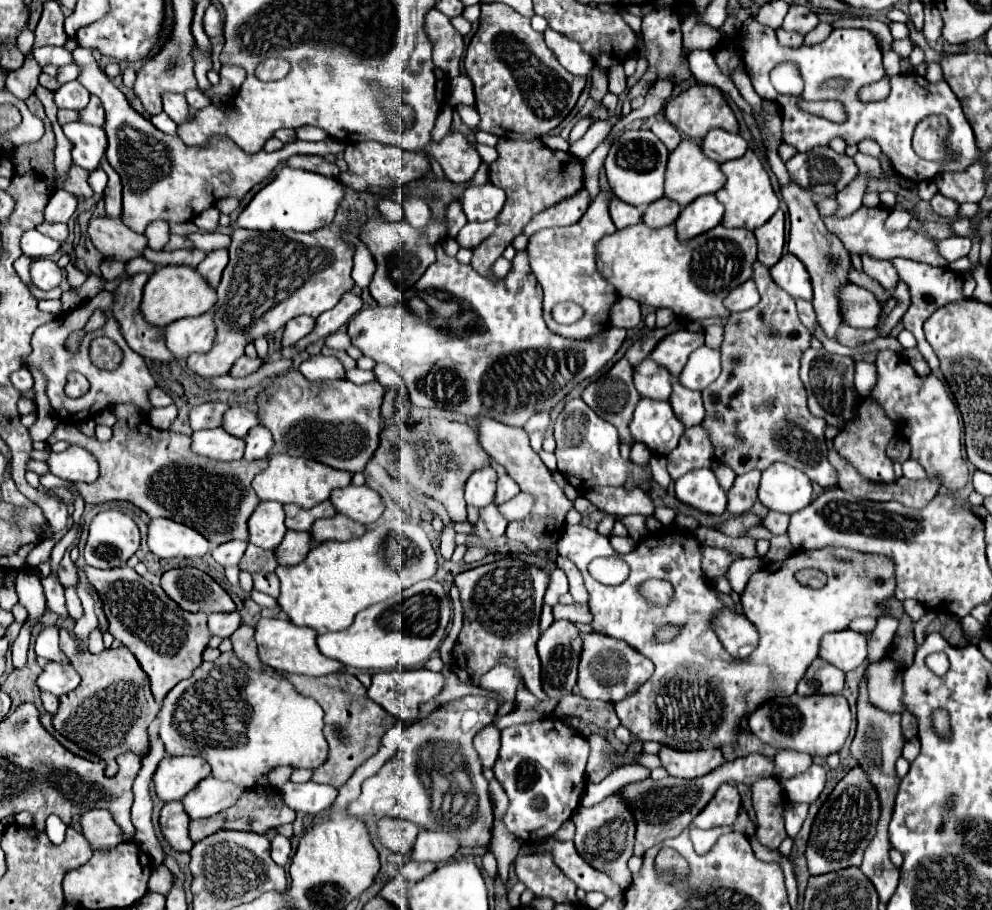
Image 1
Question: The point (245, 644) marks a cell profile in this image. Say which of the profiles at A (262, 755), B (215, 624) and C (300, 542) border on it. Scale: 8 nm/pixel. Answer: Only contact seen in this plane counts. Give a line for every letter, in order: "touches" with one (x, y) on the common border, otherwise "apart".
A: touches (246, 663)
B: touches (236, 629)
C: apart

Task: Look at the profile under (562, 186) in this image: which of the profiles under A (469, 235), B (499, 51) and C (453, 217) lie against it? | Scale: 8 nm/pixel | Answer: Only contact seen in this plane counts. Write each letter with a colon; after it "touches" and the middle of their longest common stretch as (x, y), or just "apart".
A: touches (489, 234)
B: touches (521, 139)
C: apart

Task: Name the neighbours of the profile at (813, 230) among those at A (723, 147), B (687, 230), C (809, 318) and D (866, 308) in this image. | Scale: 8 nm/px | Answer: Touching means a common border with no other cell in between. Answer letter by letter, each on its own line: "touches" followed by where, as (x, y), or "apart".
A: apart
B: apart
C: touches (814, 311)
D: touches (840, 302)

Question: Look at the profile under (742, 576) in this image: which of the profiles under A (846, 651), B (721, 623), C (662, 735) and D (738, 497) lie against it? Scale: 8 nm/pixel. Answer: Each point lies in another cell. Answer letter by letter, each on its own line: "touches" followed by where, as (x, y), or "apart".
A: apart
B: apart
C: touches (750, 577)
D: apart

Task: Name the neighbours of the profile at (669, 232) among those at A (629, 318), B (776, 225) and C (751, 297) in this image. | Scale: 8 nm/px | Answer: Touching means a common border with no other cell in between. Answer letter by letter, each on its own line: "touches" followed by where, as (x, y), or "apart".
A: touches (632, 298)
B: touches (756, 244)
C: touches (729, 293)

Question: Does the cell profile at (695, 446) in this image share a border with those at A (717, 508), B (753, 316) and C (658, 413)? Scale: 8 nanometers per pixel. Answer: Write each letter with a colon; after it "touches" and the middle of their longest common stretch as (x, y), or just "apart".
A: touches (692, 469)
B: touches (710, 438)
C: touches (677, 444)

